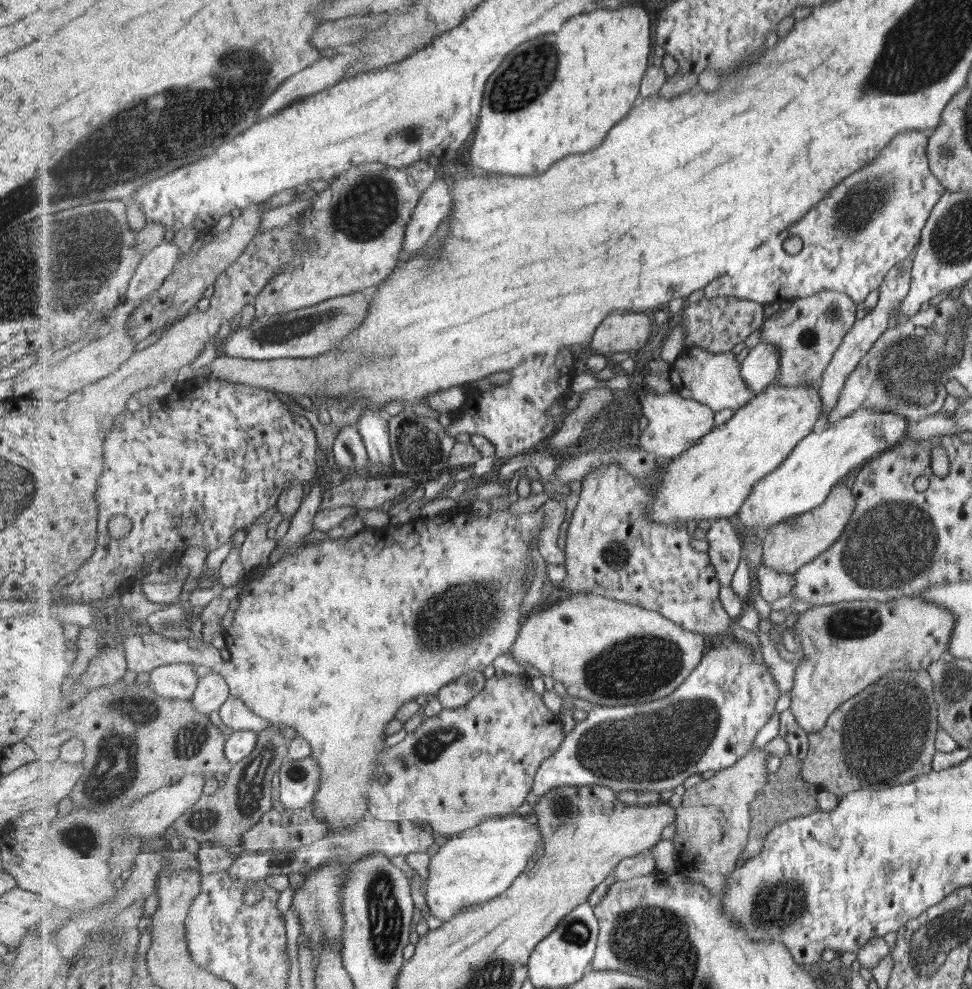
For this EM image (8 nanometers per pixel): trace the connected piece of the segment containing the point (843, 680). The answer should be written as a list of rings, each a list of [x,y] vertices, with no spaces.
[[[917,596],[893,600],[853,600],[819,605],[804,612],[794,624],[802,659],[797,662],[789,708],[808,734],[823,731],[827,721],[853,696],[883,675],[903,669],[926,669],[947,650],[953,613]]]

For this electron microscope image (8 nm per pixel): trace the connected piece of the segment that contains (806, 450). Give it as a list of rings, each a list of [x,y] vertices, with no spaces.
[[[859,408],[851,416],[820,426],[814,430],[807,438],[801,440],[791,451],[791,454],[777,470],[763,477],[751,491],[751,496],[747,497],[743,507],[739,509],[739,521],[749,530],[761,530],[763,533],[769,528],[788,520],[789,518],[805,514],[826,502],[832,488],[837,483],[845,480],[846,476],[856,473],[863,468],[871,459],[883,454],[895,444],[903,440],[907,431],[907,420],[905,416],[893,412],[875,412],[871,408]]]

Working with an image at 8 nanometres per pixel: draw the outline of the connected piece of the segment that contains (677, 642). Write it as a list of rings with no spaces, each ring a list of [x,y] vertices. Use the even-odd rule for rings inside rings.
[[[572,594],[562,595],[560,599],[546,609],[538,609],[534,611],[524,622],[519,638],[515,641],[514,646],[510,650],[511,656],[519,664],[529,663],[541,672],[543,678],[548,682],[555,680],[563,683],[567,688],[568,696],[577,697],[587,700],[593,705],[609,705],[616,707],[624,707],[627,705],[637,705],[647,702],[653,702],[657,699],[664,699],[666,696],[673,694],[682,686],[686,678],[699,666],[702,662],[707,648],[707,638],[703,633],[686,629],[683,625],[675,623],[663,613],[648,608],[643,608],[634,604],[629,604],[620,600],[610,599],[595,594]]]

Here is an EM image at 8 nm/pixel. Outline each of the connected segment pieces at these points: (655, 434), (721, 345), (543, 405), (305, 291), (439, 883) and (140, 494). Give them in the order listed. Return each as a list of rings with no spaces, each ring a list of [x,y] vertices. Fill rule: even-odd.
[[[677,390],[663,396],[650,392],[641,401],[641,405],[648,425],[639,433],[640,446],[668,460],[693,448],[703,436],[709,435],[716,427],[716,412],[708,404],[683,397]]]
[[[704,295],[697,302],[689,299],[687,307],[676,316],[687,330],[685,348],[701,347],[711,353],[722,353],[735,348],[739,342],[747,340],[753,332],[761,328],[765,319],[765,305],[751,300],[740,300],[733,296],[707,297]]]
[[[563,348],[559,354],[551,356],[543,356],[537,358],[533,362],[527,362],[515,368],[515,378],[511,378],[509,382],[495,386],[495,390],[487,390],[487,392],[479,392],[474,387],[470,392],[467,392],[467,400],[460,406],[459,409],[453,410],[453,415],[456,416],[454,421],[448,427],[449,434],[456,438],[457,434],[467,432],[469,435],[481,434],[486,436],[495,444],[497,450],[495,456],[499,458],[513,457],[520,453],[530,452],[531,448],[535,448],[541,440],[549,437],[554,431],[550,427],[550,419],[545,414],[557,400],[562,400],[571,392],[570,386],[573,377],[575,377],[576,367],[573,362],[573,348]]]
[[[427,160],[415,161],[406,167],[395,168],[379,161],[351,165],[350,169],[338,175],[327,189],[317,193],[312,199],[312,205],[304,210],[307,216],[305,230],[309,230],[315,238],[313,254],[307,254],[307,266],[301,267],[301,271],[294,271],[298,276],[297,282],[277,282],[275,276],[270,283],[257,295],[254,306],[255,317],[267,315],[281,315],[303,308],[316,307],[327,300],[345,296],[354,291],[372,291],[382,284],[401,262],[400,256],[406,242],[407,226],[414,215],[415,207],[427,188],[431,187],[437,179],[437,170],[430,166]]]
[[[518,812],[487,819],[475,828],[448,836],[447,842],[431,853],[423,895],[430,913],[443,922],[449,921],[469,906],[502,895],[529,868],[527,862],[537,852],[539,844],[545,848],[541,826],[530,824],[526,816]]]
[[[206,378],[203,384],[193,386],[193,390],[189,390],[189,386],[187,386],[187,388],[182,387],[179,394],[177,392],[169,393],[167,404],[164,404],[161,409],[151,412],[147,406],[141,406],[138,411],[123,411],[123,414],[115,419],[111,433],[107,435],[106,448],[105,470],[103,470],[103,476],[99,477],[99,483],[97,483],[97,503],[100,512],[98,546],[95,554],[69,579],[69,583],[73,588],[91,588],[91,592],[87,592],[89,602],[102,600],[110,603],[110,599],[120,596],[135,581],[139,581],[145,562],[153,562],[153,558],[157,558],[157,556],[167,556],[165,561],[171,560],[175,548],[171,548],[169,544],[173,544],[173,546],[177,546],[177,544],[195,544],[197,548],[206,550],[207,553],[215,552],[217,548],[227,548],[227,544],[231,544],[231,540],[235,540],[235,536],[239,536],[239,530],[243,529],[244,526],[253,524],[269,508],[277,507],[280,496],[285,490],[289,490],[289,484],[303,482],[308,489],[311,487],[313,478],[315,479],[321,473],[317,436],[315,436],[315,430],[313,430],[309,419],[303,415],[293,416],[293,412],[285,406],[285,403],[281,402],[272,392],[263,389],[263,387],[233,383],[217,378]],[[123,516],[131,521],[131,529],[128,534],[121,534],[117,538],[115,536],[115,520],[123,520]]]

